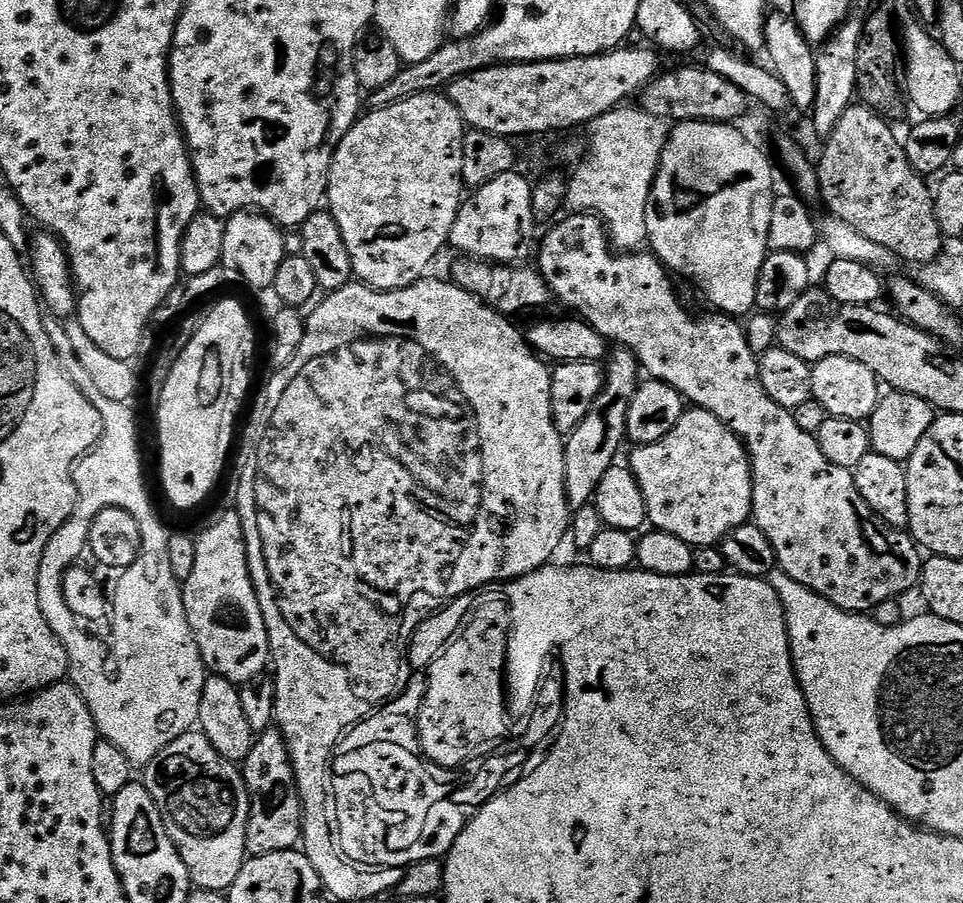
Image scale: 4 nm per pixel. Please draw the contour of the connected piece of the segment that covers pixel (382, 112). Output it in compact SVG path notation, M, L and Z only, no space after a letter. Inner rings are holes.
M423 92L414 98L406 98L402 102L385 108L365 111L352 125L352 129L344 135L342 142L336 147L330 166L326 208L331 212L334 222L338 222L338 230L342 230L342 242L346 242L346 250L350 250L352 271L359 283L367 284L369 288L377 288L379 292L393 292L395 288L405 288L415 284L427 273L424 271L431 266L432 259L446 248L450 230L454 226L454 218L458 218L458 210L466 192L466 185L462 178L462 146L465 131L466 125L462 114L458 114L458 106L454 106L454 102L450 102L447 95L440 92Z

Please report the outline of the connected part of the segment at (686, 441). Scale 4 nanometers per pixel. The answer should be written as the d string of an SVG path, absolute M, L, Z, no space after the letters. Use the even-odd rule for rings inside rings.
M695 406L689 407L685 411L684 417L678 422L678 426L674 426L674 430L670 430L670 434L666 434L666 438L653 444L633 447L631 450L633 452L630 467L638 486L642 490L642 498L646 498L648 524L655 531L674 534L674 538L682 538L682 542L691 544L693 548L710 548L719 545L720 541L726 538L726 534L730 534L738 526L749 523L752 514L752 464L748 461L748 452L741 440L721 420L714 418L714 414Z

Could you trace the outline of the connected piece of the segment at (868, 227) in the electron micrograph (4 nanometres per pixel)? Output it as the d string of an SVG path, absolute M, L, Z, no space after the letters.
M861 102L853 103L838 118L838 126L824 141L824 153L818 159L816 169L820 180L820 197L828 207L831 215L842 218L849 226L854 226L862 238L870 238L870 242L878 242L878 246L886 246L905 265L919 266L928 264L941 255L946 237L940 231L936 217L936 201L929 181L920 173L915 172L904 153L901 137L892 133L893 126L887 119L868 105Z

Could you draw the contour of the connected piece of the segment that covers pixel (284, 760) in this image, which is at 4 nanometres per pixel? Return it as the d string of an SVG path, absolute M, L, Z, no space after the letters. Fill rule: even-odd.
M273 726L259 733L252 741L250 754L242 762L244 785L248 791L248 821L246 822L247 855L265 856L275 852L293 851L301 843L304 830L304 808L300 805L300 791L296 785L296 775L284 735L280 729Z

